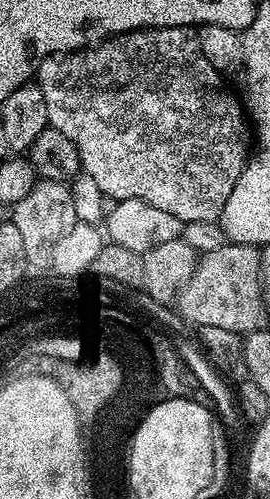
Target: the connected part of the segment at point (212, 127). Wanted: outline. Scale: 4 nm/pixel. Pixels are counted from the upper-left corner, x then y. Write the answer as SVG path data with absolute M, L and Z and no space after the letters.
M193 27L189 28L144 28L141 32L126 32L123 36L111 36L108 40L103 40L100 44L95 44L88 48L83 48L76 52L67 52L65 54L55 54L47 56L36 69L36 83L38 89L44 94L44 106L48 106L48 118L50 119L49 127L60 130L60 134L64 134L64 138L68 138L68 142L72 142L72 146L76 146L76 150L82 159L82 172L92 178L96 182L96 186L100 188L104 197L111 201L120 200L143 200L152 206L156 206L156 210L168 210L168 214L172 214L176 218L180 218L183 222L212 222L213 220L221 221L222 211L224 210L224 202L228 202L228 194L232 194L232 186L236 186L236 178L240 178L242 167L245 166L248 159L248 148L246 152L246 128L248 132L248 116L244 111L244 105L237 95L232 91L231 85L227 83L221 72L218 72L212 62L208 62L208 58L204 58L204 50L198 41L199 33Z

